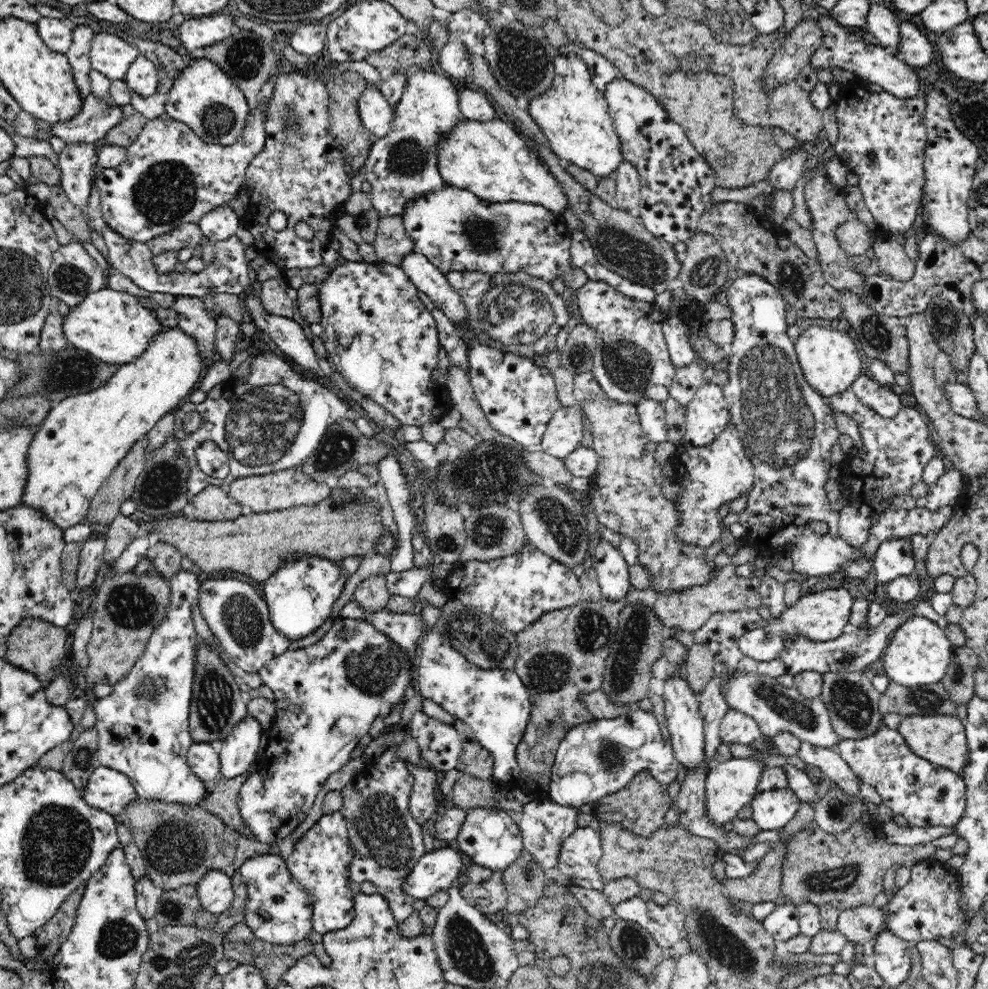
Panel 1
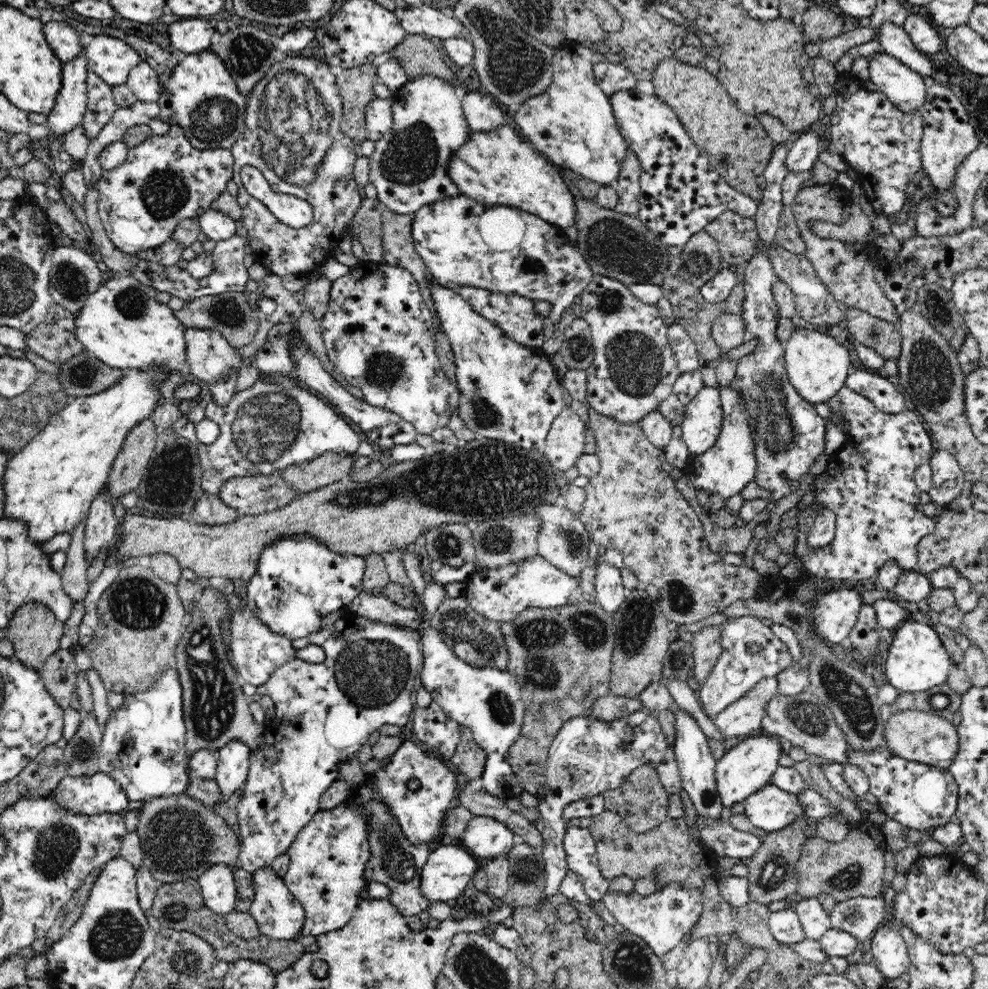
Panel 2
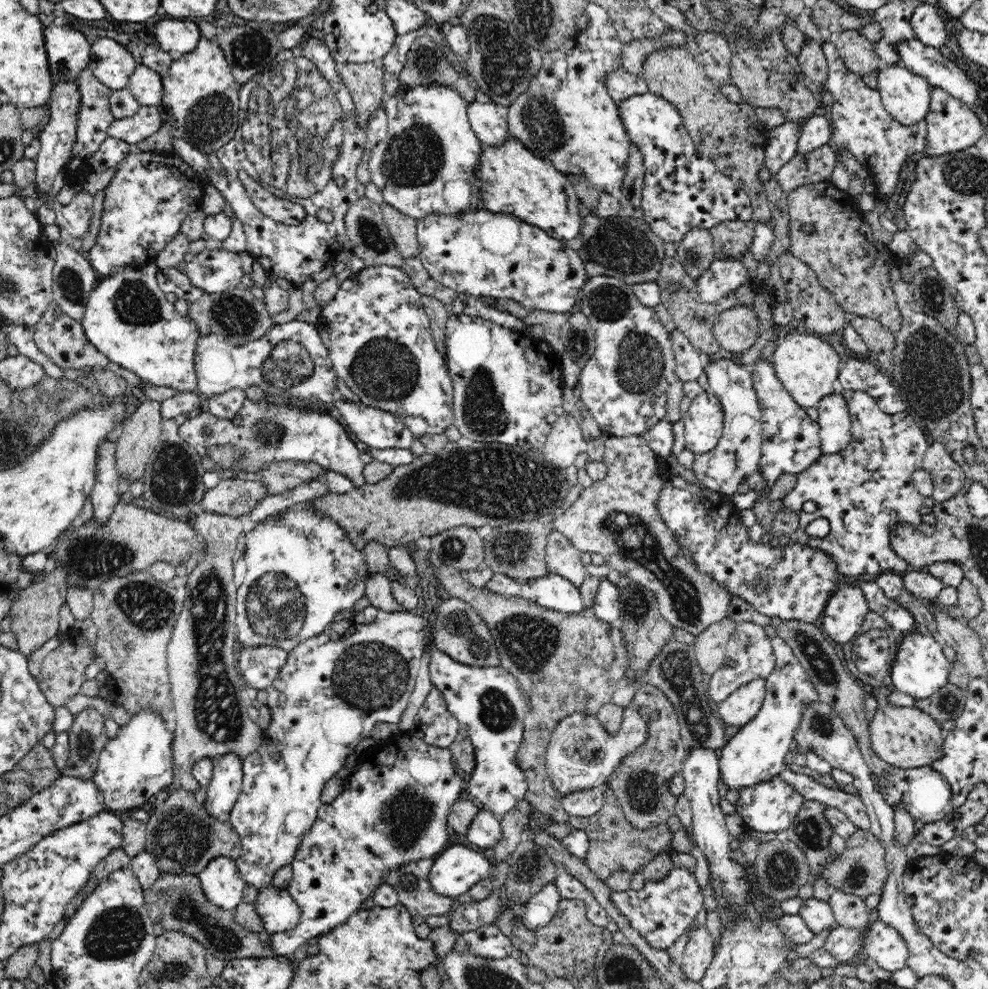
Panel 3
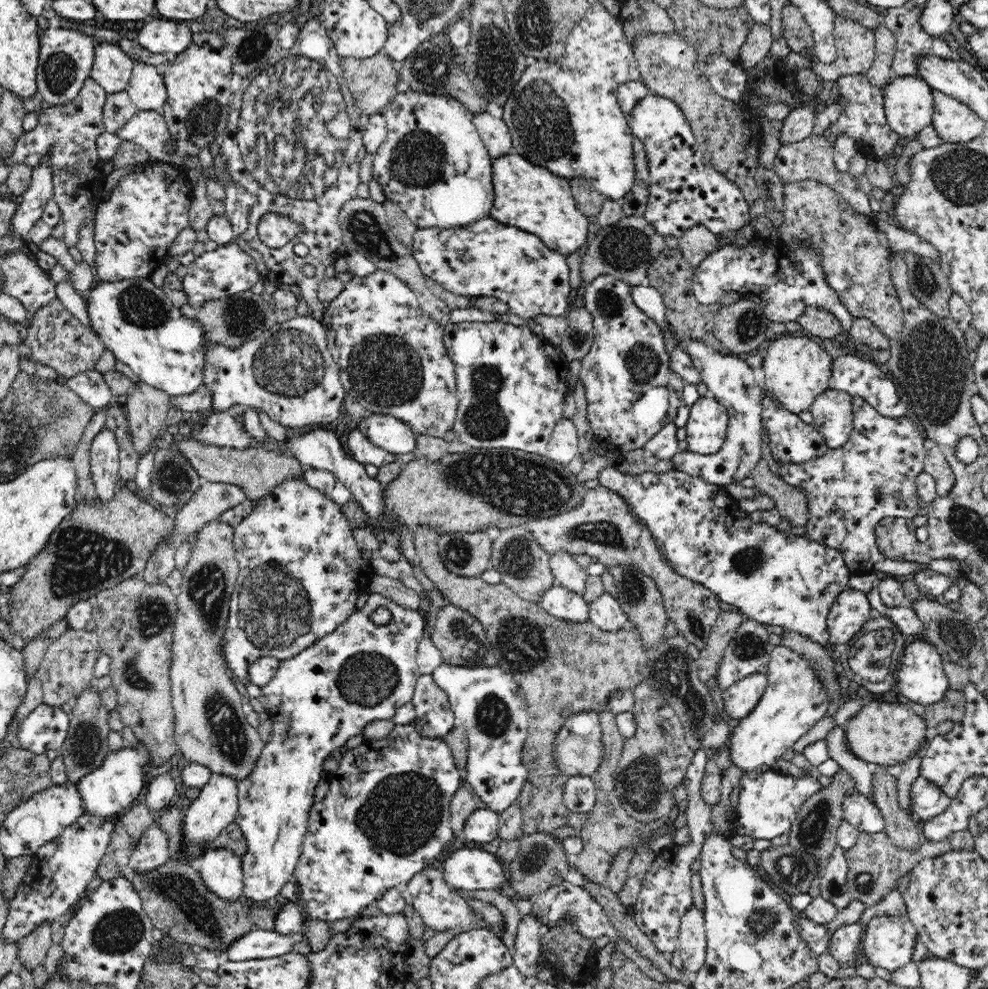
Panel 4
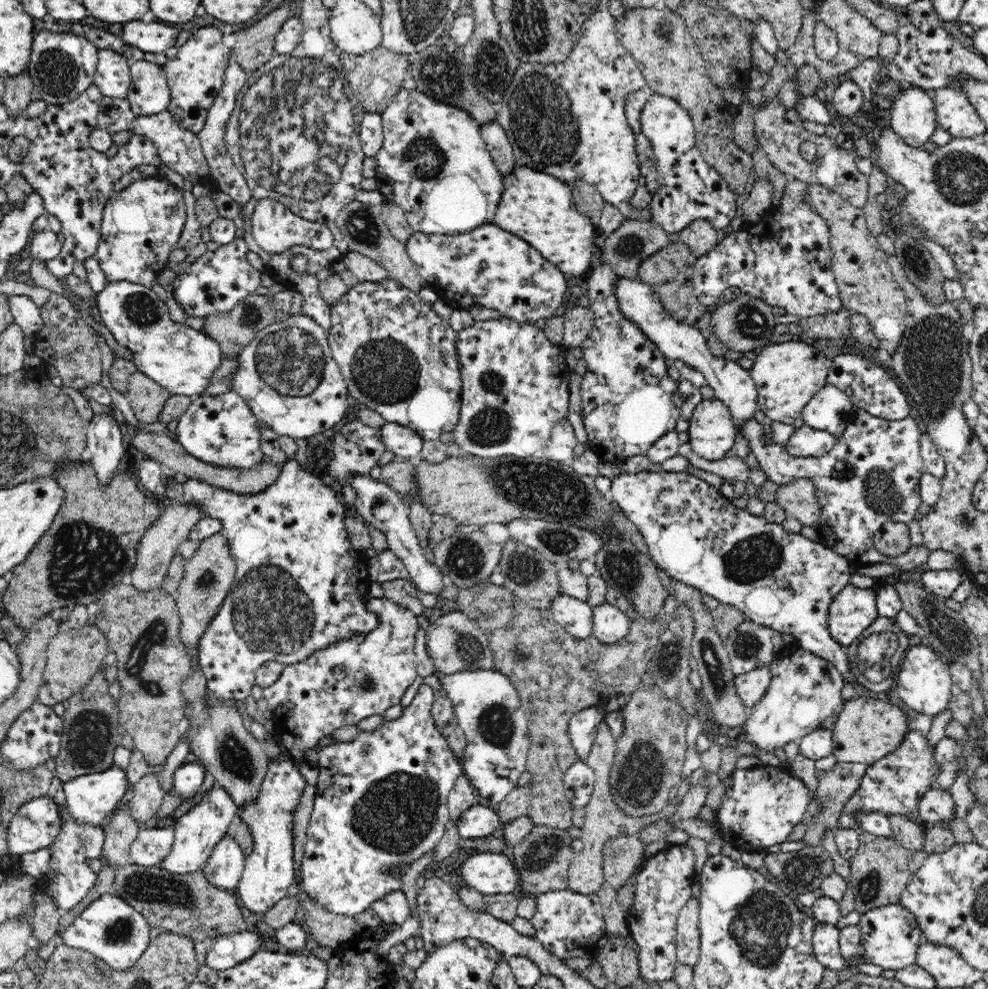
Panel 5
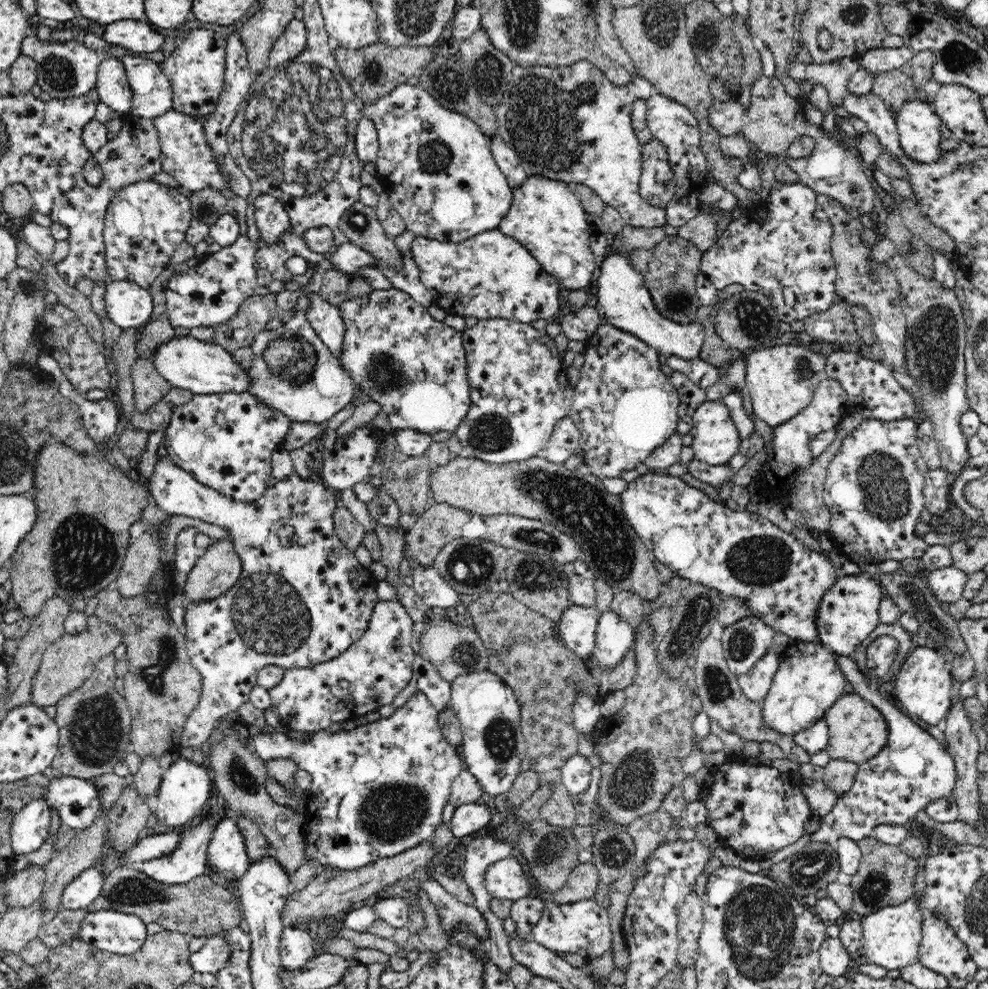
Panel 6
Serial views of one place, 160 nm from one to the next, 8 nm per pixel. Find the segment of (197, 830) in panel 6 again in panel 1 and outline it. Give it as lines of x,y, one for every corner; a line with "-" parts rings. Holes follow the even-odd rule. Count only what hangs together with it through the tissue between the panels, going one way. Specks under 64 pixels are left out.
251,717
242,719
234,727
218,752
222,778
231,779
246,773
254,762
263,731
260,723

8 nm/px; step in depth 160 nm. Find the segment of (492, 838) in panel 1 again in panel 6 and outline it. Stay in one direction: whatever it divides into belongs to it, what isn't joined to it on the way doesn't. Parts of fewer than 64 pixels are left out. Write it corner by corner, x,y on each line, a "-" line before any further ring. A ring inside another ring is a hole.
468,803
457,806
449,822
453,836
458,840
482,830
490,822
491,808
483,804

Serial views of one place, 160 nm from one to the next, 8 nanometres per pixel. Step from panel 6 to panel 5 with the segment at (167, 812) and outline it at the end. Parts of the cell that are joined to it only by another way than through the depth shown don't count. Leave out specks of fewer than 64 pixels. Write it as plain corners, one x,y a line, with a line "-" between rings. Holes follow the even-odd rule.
199,762
184,763
172,774
172,789
178,800
193,798
209,781
205,767

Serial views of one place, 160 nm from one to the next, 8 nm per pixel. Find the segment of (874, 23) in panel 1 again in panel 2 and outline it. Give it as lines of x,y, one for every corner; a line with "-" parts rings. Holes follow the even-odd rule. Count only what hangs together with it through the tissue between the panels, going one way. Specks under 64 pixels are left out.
885,22
881,24
879,35
880,45
885,53
903,62
914,72
926,78
932,77
933,69
936,67
934,57
923,54
903,27

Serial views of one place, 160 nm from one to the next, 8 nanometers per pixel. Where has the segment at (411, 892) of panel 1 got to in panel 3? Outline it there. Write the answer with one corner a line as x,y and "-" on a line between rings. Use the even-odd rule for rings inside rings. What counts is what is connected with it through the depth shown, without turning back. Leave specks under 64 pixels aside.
452,845
434,859
430,885
436,895
454,899
470,891
478,882
495,875
495,866
483,853
466,845

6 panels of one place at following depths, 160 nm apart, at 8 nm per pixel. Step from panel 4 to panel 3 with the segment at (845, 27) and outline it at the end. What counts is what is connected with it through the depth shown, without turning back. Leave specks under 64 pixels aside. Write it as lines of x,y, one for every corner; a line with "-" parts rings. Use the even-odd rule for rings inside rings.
848,28
833,37
837,54
850,72
855,72
863,78
875,74
880,56
876,53
876,46
870,43
859,30

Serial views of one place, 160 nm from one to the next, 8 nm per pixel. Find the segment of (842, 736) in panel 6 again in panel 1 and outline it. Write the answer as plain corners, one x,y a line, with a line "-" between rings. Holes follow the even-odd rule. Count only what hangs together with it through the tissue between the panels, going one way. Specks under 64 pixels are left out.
910,715
901,718
896,728
898,733
904,737
906,745
914,755
930,761
932,764
942,768
950,769
955,773
962,773
968,756
968,745
964,735
964,725
956,715

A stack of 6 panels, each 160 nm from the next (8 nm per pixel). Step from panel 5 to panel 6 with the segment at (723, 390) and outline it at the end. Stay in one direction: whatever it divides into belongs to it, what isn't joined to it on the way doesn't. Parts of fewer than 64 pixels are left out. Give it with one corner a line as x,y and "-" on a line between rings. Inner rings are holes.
618,247
615,252
606,254
598,267
600,274
595,282
598,287
598,309
608,323
638,337
662,354
674,354
688,360
698,358
701,347
705,344
705,328
698,322
678,324
660,315
652,303
650,291
644,285
643,276

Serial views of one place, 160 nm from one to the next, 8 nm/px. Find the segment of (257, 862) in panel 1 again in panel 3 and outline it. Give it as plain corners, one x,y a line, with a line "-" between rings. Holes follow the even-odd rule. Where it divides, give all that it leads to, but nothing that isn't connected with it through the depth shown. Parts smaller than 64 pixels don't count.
270,886
257,895
255,908
267,933
282,933
296,928
301,911
287,890

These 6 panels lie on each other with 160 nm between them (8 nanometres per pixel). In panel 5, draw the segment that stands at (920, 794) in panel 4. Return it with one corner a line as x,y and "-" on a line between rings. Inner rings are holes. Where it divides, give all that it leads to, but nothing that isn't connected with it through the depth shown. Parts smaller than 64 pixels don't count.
932,786
932,788
928,792
925,792
925,795
922,795
920,797
915,818
918,821
924,820
929,826
940,825
954,818
954,806
956,806
956,804
954,803
952,795
950,795
948,789

